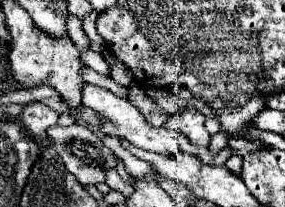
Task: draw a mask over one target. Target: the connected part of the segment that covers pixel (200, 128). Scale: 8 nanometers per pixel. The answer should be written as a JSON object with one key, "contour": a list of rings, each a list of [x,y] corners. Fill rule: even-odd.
{"contour":[[[188,110],[188,112],[182,112],[182,114],[170,116],[170,120],[166,122],[166,128],[180,130],[196,146],[208,146],[210,144],[210,134],[204,128],[204,118],[206,116],[202,112]]]}

